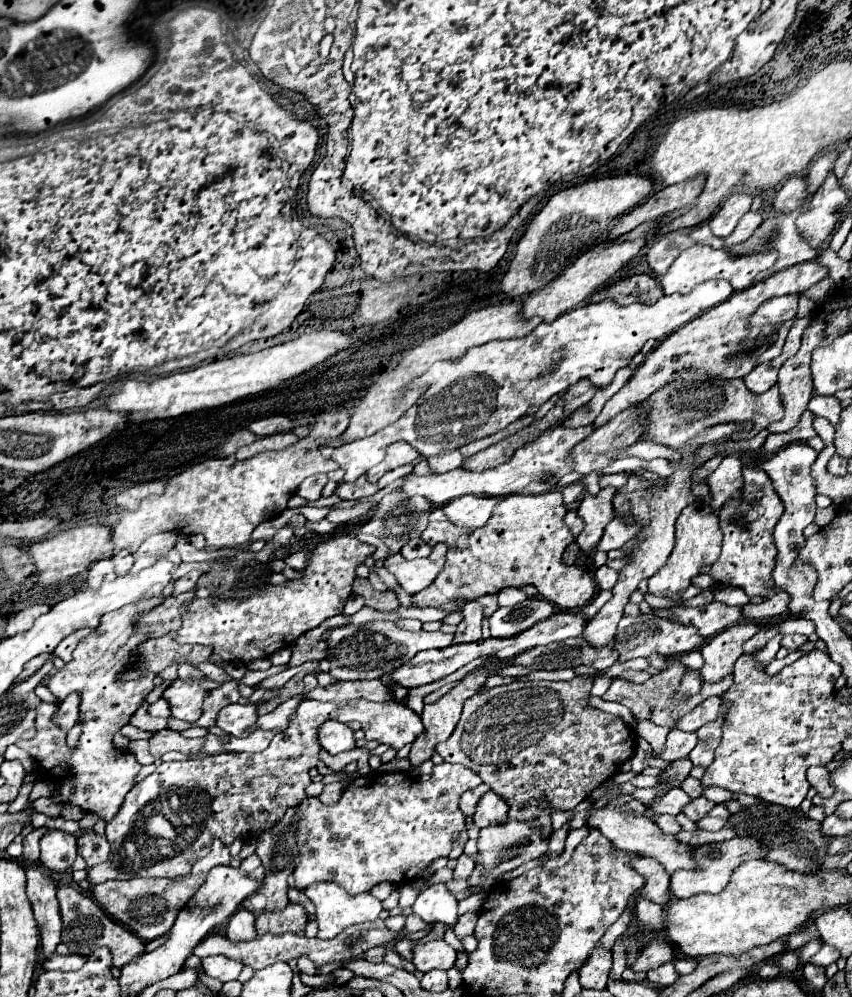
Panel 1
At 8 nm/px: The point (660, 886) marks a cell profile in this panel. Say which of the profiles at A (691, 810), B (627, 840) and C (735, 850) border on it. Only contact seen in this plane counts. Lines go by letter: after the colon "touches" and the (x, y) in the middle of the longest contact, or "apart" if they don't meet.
A: apart
B: touches (654, 860)
C: touches (669, 888)

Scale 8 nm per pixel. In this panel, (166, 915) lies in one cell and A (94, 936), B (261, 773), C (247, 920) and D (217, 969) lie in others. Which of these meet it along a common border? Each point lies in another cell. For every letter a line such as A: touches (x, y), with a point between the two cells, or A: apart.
A: touches (115, 920)
B: touches (166, 877)
C: apart
D: apart

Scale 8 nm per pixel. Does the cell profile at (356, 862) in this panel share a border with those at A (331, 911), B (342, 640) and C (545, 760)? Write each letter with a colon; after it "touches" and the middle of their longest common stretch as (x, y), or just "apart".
A: touches (337, 885)
B: apart
C: touches (467, 767)

